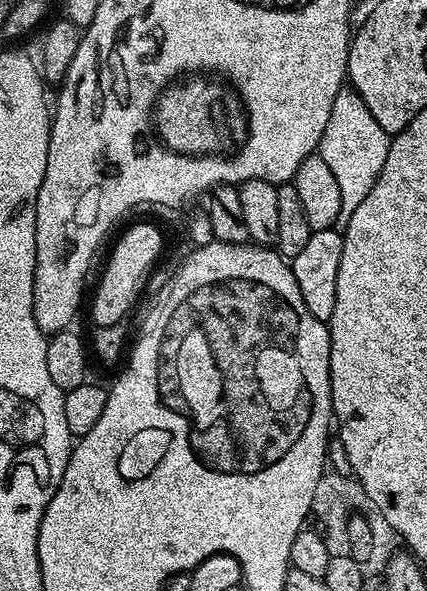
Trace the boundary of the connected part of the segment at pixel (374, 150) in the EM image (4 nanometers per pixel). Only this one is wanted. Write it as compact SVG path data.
M345 86L334 98L334 106L330 106L330 122L326 122L326 130L320 139L318 155L330 166L338 187L342 193L342 210L338 214L337 229L344 229L350 222L354 210L370 194L378 174L382 174L382 166L386 166L386 154L390 143L390 134L374 122L374 114L366 110L366 102L351 87Z

